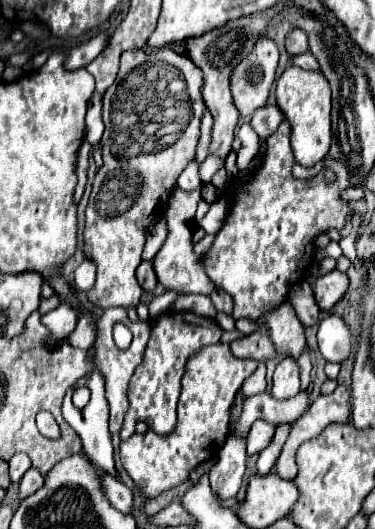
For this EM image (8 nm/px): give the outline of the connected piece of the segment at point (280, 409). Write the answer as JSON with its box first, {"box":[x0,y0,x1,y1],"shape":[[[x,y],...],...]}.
{"box":[234,392,310,432],"shape":[[[268,392],[254,394],[244,400],[244,410],[240,420],[236,422],[234,432],[248,432],[256,420],[266,420],[272,426],[290,424],[296,420],[310,404],[310,392],[300,392],[290,400],[274,400]]]}

